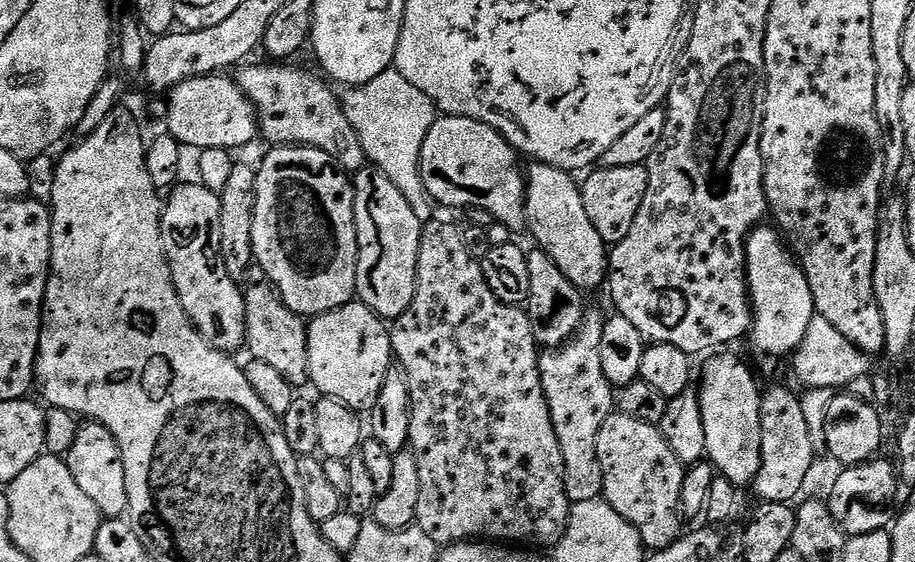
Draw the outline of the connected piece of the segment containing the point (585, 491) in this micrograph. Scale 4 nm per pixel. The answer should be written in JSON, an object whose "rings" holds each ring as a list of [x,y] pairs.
{"rings":[[[589,311],[576,335],[566,344],[558,348],[549,348],[540,358],[540,377],[542,390],[546,394],[546,402],[550,406],[550,418],[554,426],[554,434],[558,434],[558,446],[562,446],[562,462],[564,463],[564,481],[566,494],[572,504],[581,504],[590,499],[598,499],[604,495],[604,475],[598,458],[598,430],[602,430],[602,422],[614,411],[614,389],[602,371],[602,330],[605,317]]]}

